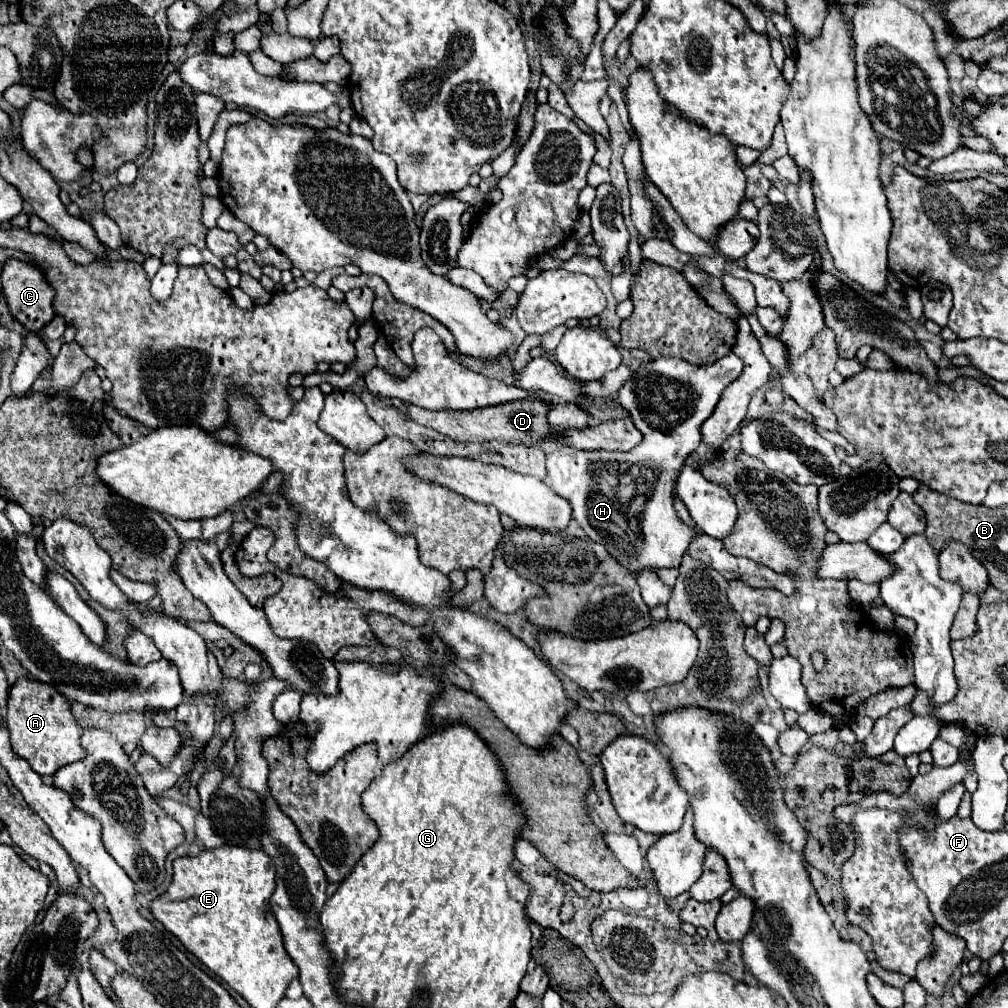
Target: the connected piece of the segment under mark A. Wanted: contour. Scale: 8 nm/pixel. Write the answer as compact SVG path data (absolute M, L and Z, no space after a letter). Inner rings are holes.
M29 677L17 679L9 691L5 723L11 735L13 751L41 777L55 775L57 769L83 759L83 747L79 745L81 729L71 715L69 699L51 685L43 685Z

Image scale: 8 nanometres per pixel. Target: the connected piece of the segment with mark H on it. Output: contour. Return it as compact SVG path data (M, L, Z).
M729 351L725 357L711 365L691 365L679 357L659 357L637 369L633 369L631 377L617 391L619 403L631 413L633 421L645 421L645 439L643 445L635 447L629 453L613 453L613 451L579 451L573 447L559 447L547 453L547 471L551 479L551 487L555 493L567 497L573 505L573 517L587 533L587 537L595 543L603 543L607 553L617 559L625 569L633 575L643 571L657 571L663 567L677 567L681 563L681 555L687 551L689 543L695 539L695 529L685 525L673 507L675 483L681 467L687 457L701 443L701 425L711 417L715 405L721 399L731 381L735 381L743 371L743 361Z

